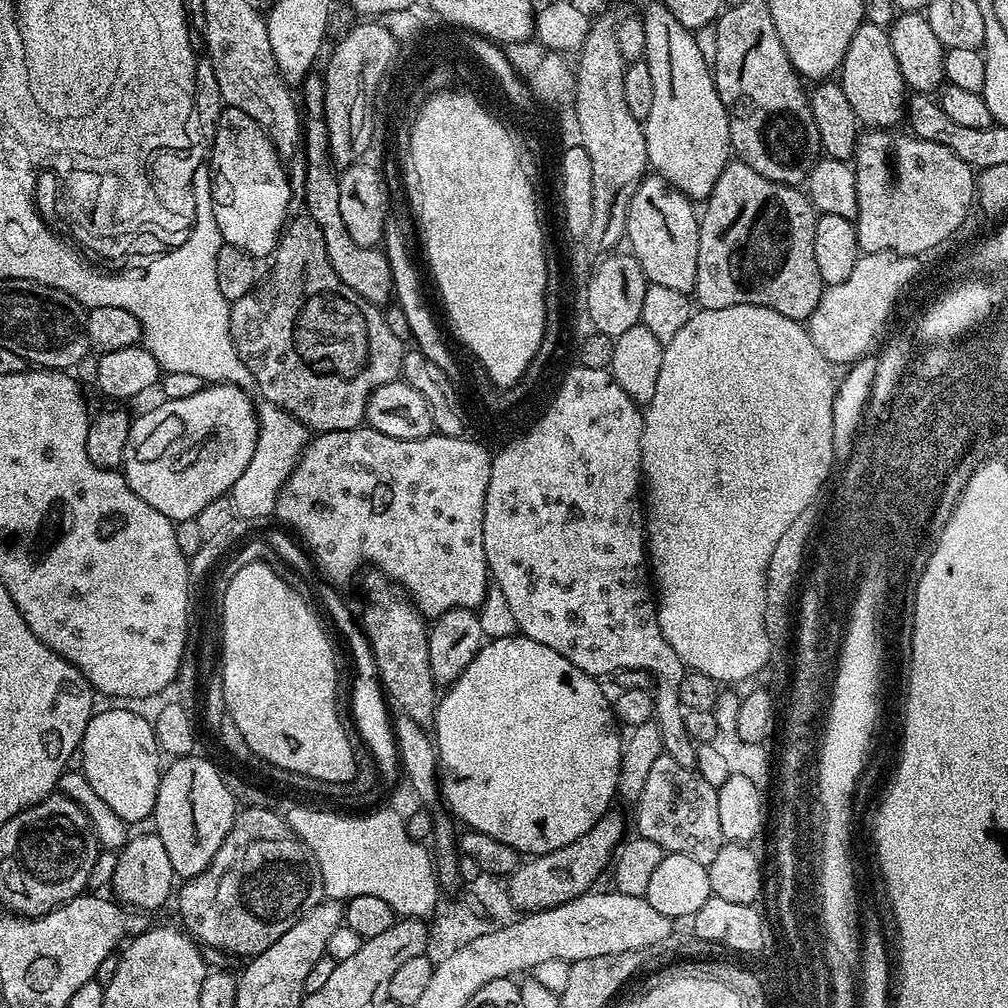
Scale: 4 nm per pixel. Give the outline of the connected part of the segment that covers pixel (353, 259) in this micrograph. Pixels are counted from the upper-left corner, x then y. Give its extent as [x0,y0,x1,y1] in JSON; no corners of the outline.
[302,74,394,306]

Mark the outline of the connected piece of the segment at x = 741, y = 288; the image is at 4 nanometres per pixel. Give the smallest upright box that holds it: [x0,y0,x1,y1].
[695,159,826,320]

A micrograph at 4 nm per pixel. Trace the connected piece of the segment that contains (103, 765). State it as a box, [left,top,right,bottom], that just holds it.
[78,706,162,826]

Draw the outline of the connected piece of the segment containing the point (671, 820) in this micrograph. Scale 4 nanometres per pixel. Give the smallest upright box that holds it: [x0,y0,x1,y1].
[634,755,726,865]

